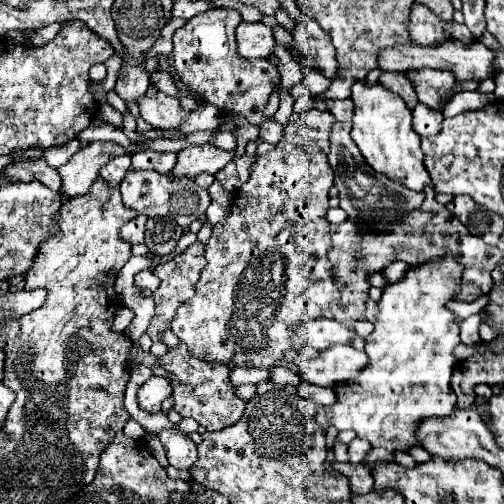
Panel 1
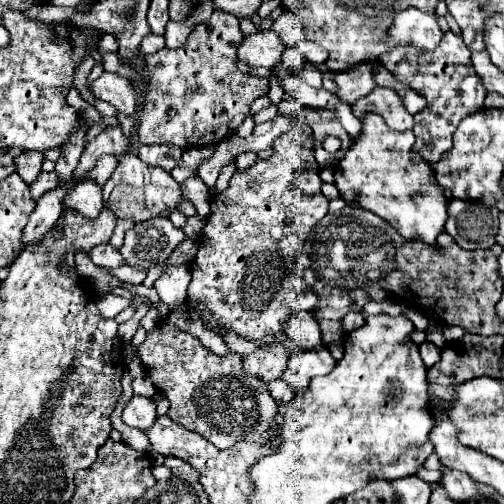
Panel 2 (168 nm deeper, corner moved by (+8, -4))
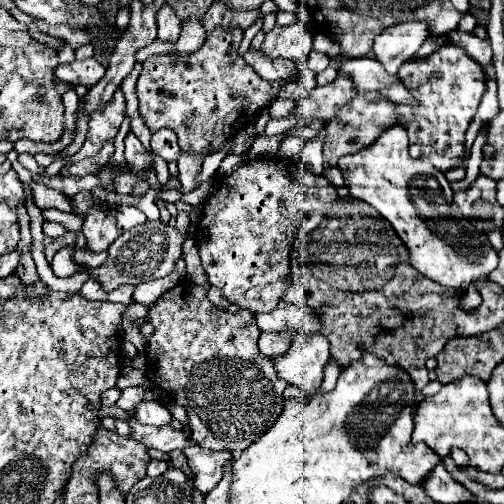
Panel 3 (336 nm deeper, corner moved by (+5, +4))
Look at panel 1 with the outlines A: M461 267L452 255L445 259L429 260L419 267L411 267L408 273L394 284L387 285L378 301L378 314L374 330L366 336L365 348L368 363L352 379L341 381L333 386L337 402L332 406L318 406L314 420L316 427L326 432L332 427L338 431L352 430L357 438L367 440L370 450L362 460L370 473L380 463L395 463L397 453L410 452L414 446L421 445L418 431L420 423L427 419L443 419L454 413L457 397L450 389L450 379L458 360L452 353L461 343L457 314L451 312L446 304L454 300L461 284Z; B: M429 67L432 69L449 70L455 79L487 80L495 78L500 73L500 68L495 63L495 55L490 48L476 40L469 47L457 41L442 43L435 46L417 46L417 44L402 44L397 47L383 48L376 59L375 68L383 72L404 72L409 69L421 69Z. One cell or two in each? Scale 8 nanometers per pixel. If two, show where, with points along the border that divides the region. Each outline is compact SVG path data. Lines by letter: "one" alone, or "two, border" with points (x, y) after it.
A: one
B: one

